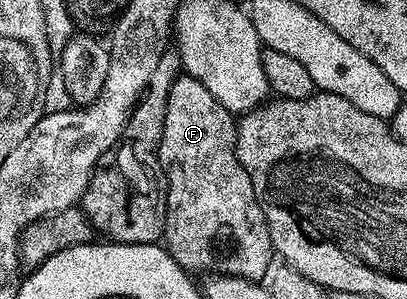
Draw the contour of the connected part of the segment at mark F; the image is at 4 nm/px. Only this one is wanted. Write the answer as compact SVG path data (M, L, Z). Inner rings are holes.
M185 73L174 80L158 151L168 182L168 211L162 242L174 261L186 271L208 270L204 272L209 275L229 274L235 278L260 280L264 273L269 273L268 265L274 259L274 251L254 184L250 184L250 176L246 176L246 168L242 168L236 155L236 124L233 114L210 96L206 84Z

